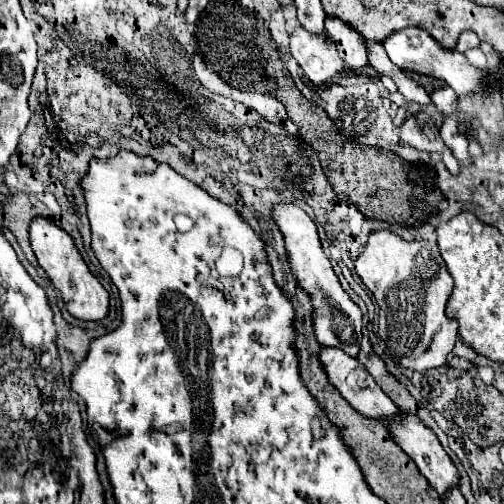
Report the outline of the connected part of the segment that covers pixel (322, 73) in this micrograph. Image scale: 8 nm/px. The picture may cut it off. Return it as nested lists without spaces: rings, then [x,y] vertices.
[[[301,26],[291,34],[289,52],[295,60],[301,60],[303,72],[315,86],[327,83],[345,68],[345,62],[341,60],[337,44],[331,36],[311,34]]]

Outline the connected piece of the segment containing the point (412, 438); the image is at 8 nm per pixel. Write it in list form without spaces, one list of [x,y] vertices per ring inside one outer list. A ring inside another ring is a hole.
[[[403,412],[401,422],[387,422],[387,428],[389,428],[391,436],[395,438],[395,442],[399,442],[399,446],[405,450],[405,454],[417,464],[421,474],[429,480],[429,484],[437,490],[439,496],[445,496],[447,490],[453,490],[453,488],[459,486],[461,474],[459,474],[457,466],[453,464],[449,454],[443,450],[443,446],[439,444],[437,436],[429,428],[425,428],[413,414]]]

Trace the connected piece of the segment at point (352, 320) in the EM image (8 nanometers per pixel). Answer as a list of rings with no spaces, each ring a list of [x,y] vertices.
[[[277,204],[273,208],[273,220],[277,222],[279,230],[285,236],[285,248],[289,254],[291,270],[313,300],[313,322],[315,322],[315,336],[321,346],[325,348],[339,348],[345,354],[357,358],[359,356],[359,340],[363,338],[363,314],[359,306],[349,298],[349,294],[343,290],[329,258],[323,252],[321,238],[317,232],[317,224],[297,208],[295,204]]]

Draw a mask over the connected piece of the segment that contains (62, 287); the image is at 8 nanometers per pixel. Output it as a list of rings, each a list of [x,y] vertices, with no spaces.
[[[41,216],[33,218],[29,226],[29,238],[31,238],[31,248],[37,256],[39,266],[49,276],[51,284],[63,294],[63,302],[69,314],[79,320],[103,320],[109,312],[109,294],[99,284],[99,280],[89,272],[79,250],[75,248],[73,238],[65,230],[61,230],[59,226],[55,226],[53,222]]]

